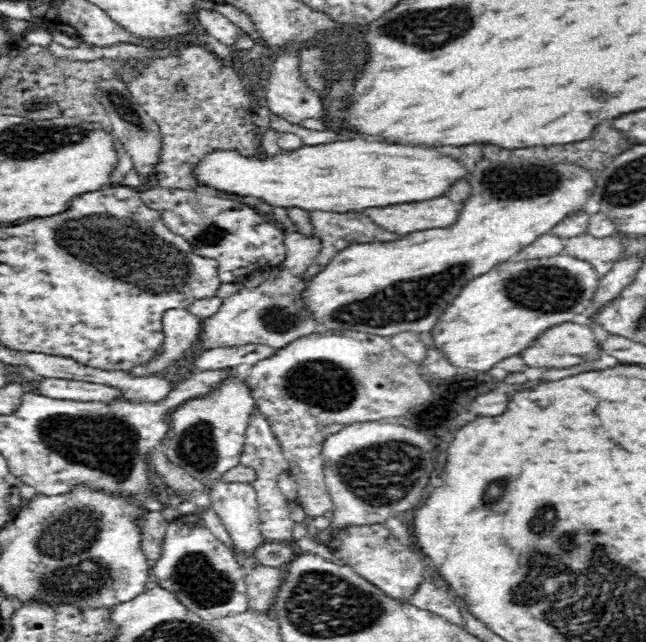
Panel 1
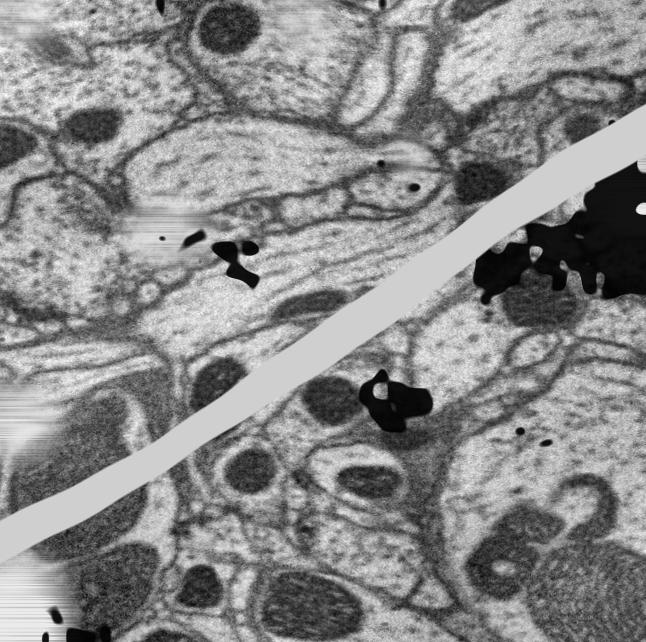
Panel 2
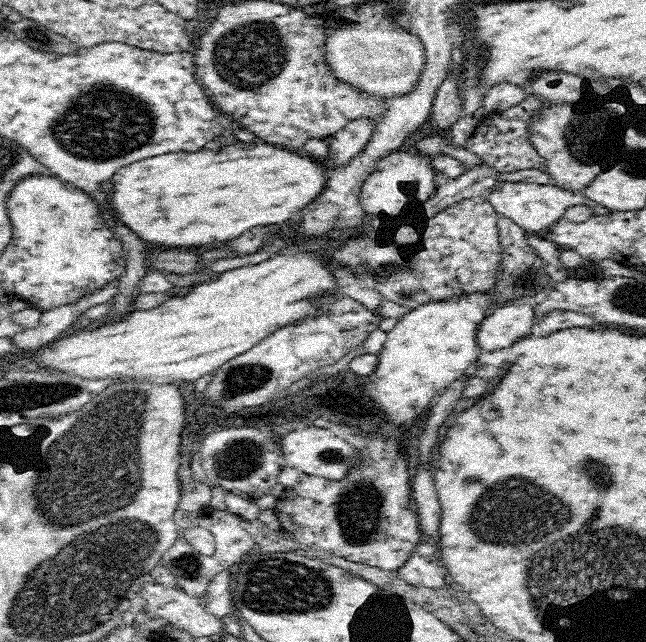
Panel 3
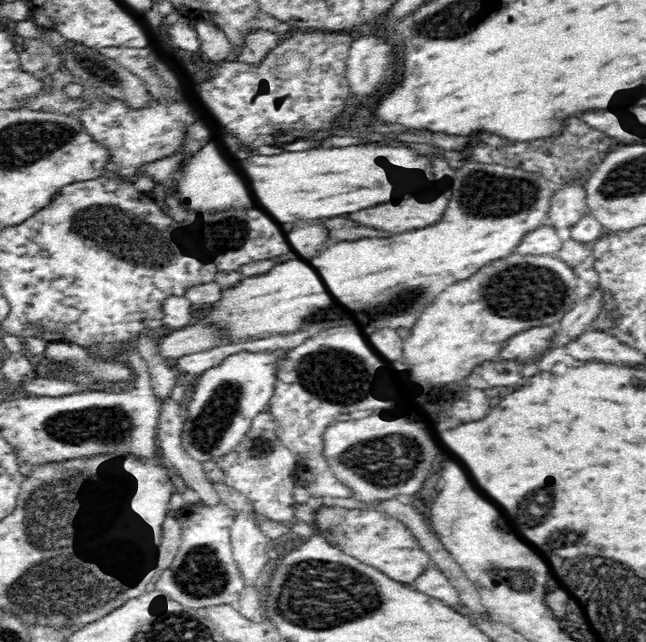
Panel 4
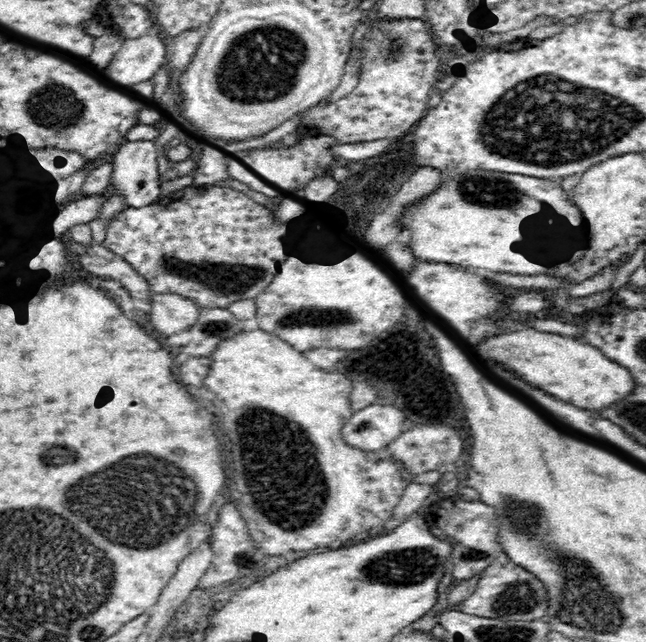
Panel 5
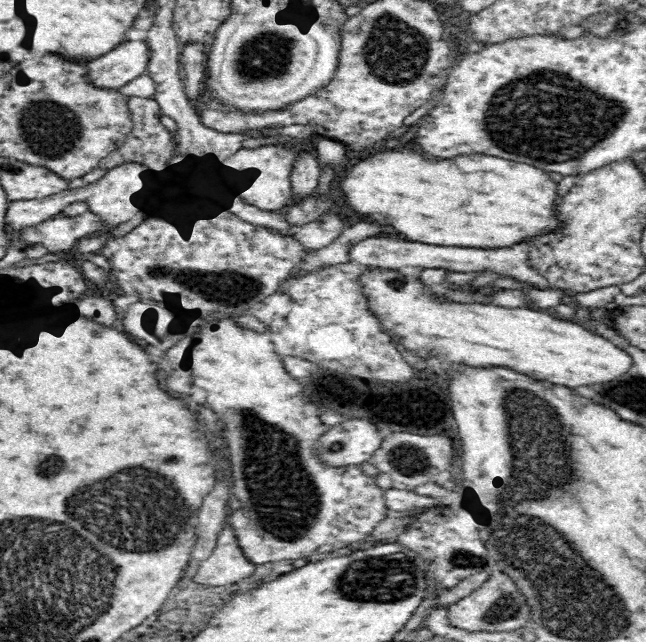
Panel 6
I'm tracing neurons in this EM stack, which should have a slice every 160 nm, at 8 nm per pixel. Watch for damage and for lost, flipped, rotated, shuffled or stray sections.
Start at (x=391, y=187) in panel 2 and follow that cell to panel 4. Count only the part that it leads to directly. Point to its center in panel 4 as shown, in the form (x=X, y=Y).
(x=402, y=217)

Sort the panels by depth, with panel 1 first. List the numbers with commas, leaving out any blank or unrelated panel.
1, 4, 2, 3, 6, 5

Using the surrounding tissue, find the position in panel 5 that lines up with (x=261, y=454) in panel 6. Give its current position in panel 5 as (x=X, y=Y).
(x=266, y=447)

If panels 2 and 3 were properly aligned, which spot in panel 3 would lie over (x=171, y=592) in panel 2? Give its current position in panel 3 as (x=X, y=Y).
(x=163, y=579)

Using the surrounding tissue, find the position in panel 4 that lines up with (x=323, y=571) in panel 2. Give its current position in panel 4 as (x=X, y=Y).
(x=321, y=551)

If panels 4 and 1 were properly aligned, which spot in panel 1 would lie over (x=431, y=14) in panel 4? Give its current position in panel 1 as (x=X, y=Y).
(x=436, y=10)

